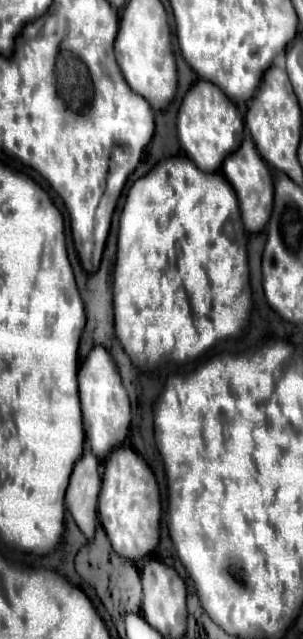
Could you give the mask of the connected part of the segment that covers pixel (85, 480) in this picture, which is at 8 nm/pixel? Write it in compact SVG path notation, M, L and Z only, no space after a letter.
M85 453L73 467L65 495L65 507L69 509L77 527L83 531L87 539L93 539L95 533L99 487L101 487L99 459L91 453Z

